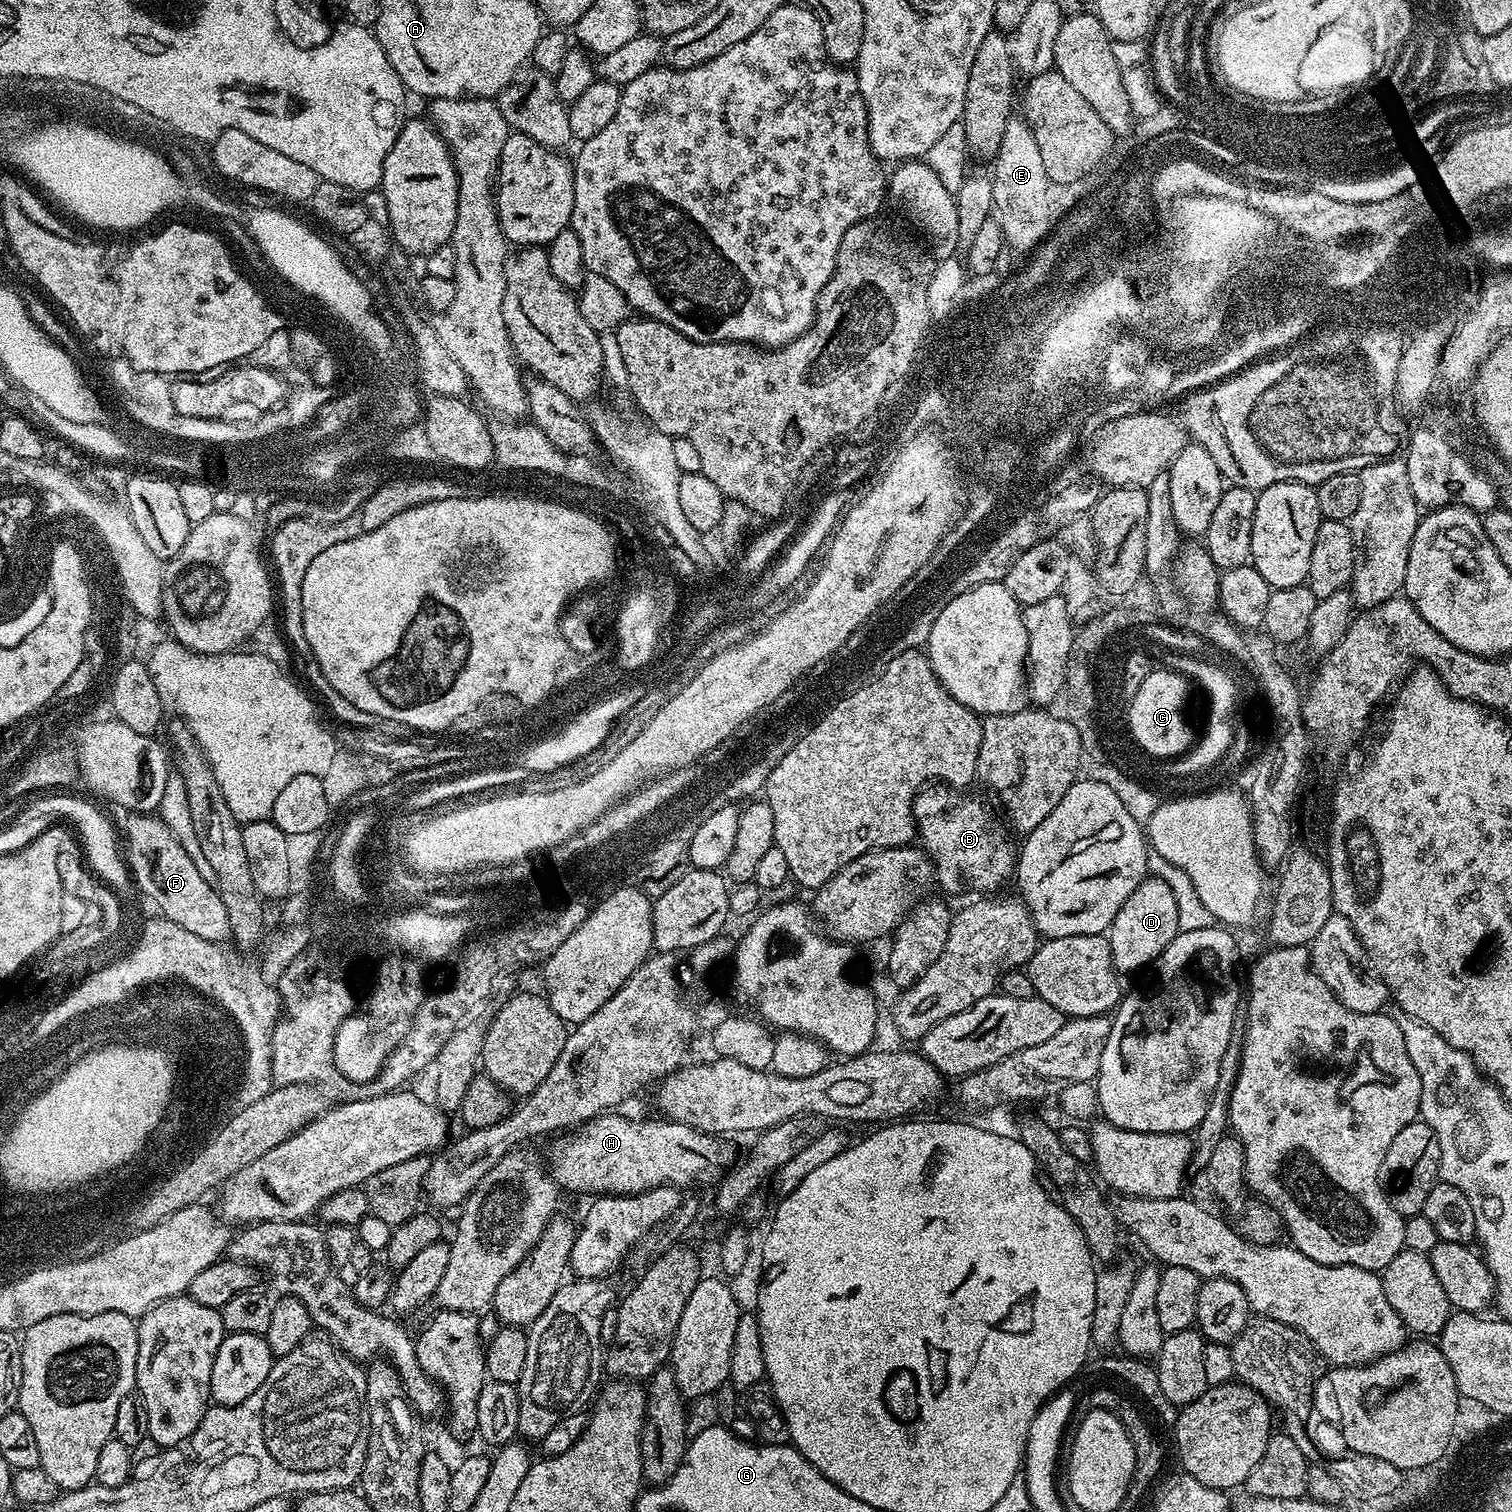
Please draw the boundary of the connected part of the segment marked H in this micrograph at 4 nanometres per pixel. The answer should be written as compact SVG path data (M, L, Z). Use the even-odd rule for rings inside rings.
M609 1110L593 1117L592 1120L587 1120L571 1134L561 1135L557 1139L561 1140L552 1148L550 1171L552 1179L565 1193L592 1192L591 1194L639 1196L640 1193L663 1184L687 1190L691 1184L711 1185L717 1178L723 1177L737 1159L738 1152L736 1153L735 1146L728 1141L731 1139L723 1135L708 1135L672 1119L640 1121L631 1120L628 1116L619 1116L618 1113L619 1111Z

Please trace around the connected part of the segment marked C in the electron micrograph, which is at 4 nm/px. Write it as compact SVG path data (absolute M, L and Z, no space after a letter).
M1157 667L1134 694L1132 704L1132 728L1142 746L1153 751L1178 750L1182 742L1193 742L1194 733L1188 725L1188 686L1190 680L1181 673Z

